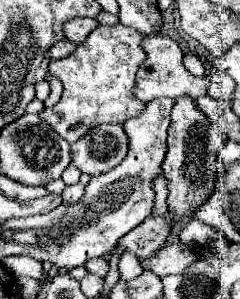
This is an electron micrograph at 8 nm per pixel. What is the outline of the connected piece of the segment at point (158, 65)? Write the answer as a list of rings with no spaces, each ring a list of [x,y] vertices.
[[[148,35],[142,39],[142,47],[146,53],[144,63],[138,67],[136,73],[136,87],[134,87],[134,95],[140,101],[152,101],[156,97],[184,97],[190,95],[197,98],[207,94],[209,81],[203,77],[194,77],[192,73],[188,73],[188,69],[182,65],[182,49],[178,47],[176,41],[172,41],[166,35]]]

